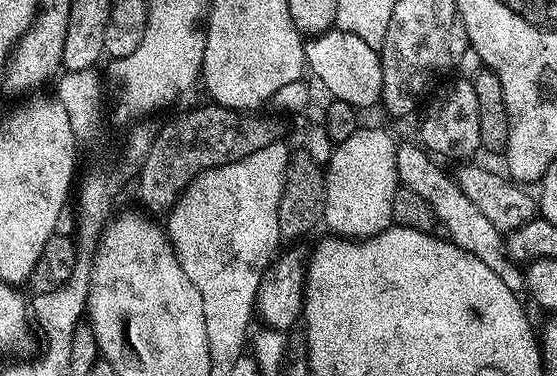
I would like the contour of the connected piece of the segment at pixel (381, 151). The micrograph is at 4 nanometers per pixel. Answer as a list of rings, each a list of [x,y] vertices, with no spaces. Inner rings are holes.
[[[359,126],[351,138],[340,141],[334,147],[325,170],[325,218],[324,227],[329,227],[330,233],[341,238],[357,238],[362,234],[374,236],[384,232],[393,224],[391,202],[395,202],[395,190],[399,187],[397,179],[397,146],[398,141],[392,140],[381,128],[365,128]]]

